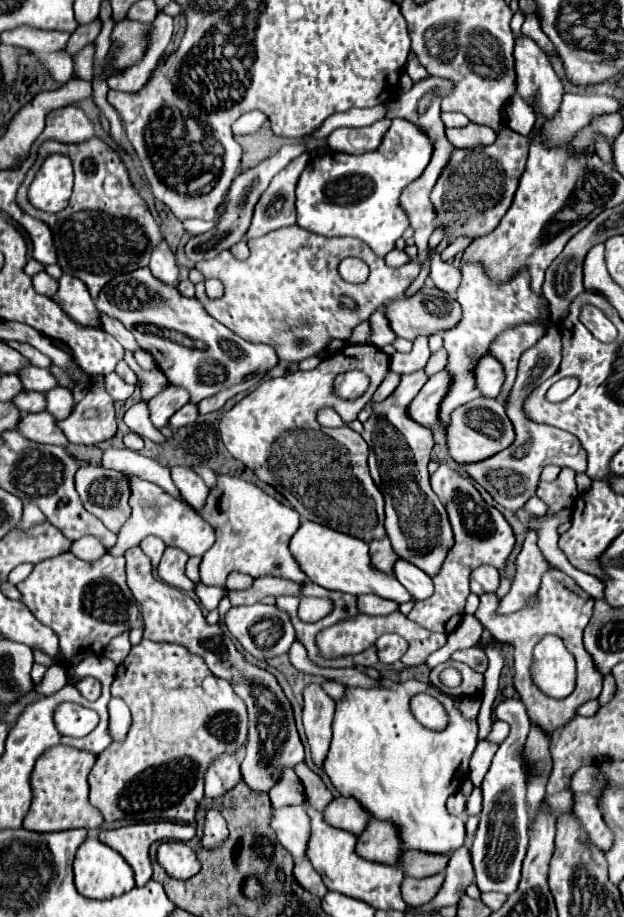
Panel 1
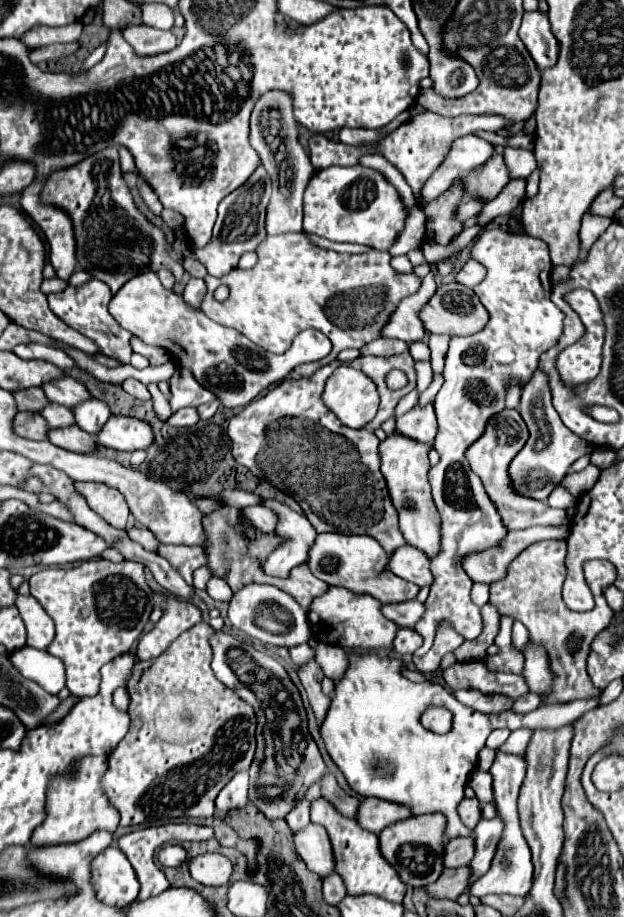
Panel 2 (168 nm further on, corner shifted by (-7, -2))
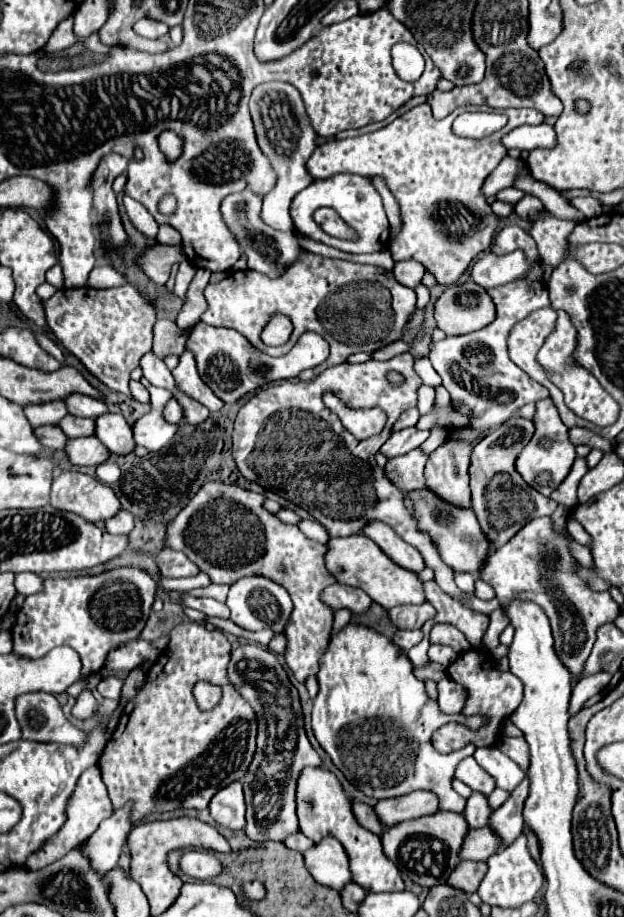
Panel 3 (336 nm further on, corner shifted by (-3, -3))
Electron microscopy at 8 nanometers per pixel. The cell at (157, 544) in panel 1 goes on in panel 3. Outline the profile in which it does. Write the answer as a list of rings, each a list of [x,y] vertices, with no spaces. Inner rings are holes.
[[[121,510],[117,516],[113,516],[113,520],[107,520],[105,526],[111,534],[131,534],[135,528],[135,518],[129,512]]]

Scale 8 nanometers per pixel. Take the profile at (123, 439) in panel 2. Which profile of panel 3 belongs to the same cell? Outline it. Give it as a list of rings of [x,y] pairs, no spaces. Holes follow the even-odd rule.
[[[152,385],[147,389],[150,394],[151,412],[141,416],[131,426],[131,430],[133,430],[133,440],[137,446],[145,446],[147,450],[157,450],[169,444],[169,440],[177,432],[177,426],[169,424],[163,418],[164,406],[172,398],[172,393]]]

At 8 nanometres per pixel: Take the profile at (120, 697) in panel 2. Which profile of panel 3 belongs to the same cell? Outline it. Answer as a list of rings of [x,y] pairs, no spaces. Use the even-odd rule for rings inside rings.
[[[101,680],[97,690],[105,696],[105,698],[111,698],[111,700],[119,700],[121,698],[121,680]]]

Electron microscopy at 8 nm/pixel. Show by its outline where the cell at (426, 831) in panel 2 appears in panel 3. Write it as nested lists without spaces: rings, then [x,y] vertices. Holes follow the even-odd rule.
[[[439,810],[435,814],[421,816],[417,820],[407,820],[407,822],[389,826],[381,834],[381,842],[383,842],[385,856],[401,872],[405,872],[415,884],[425,886],[425,888],[433,888],[437,884],[445,884],[445,880],[449,878],[449,874],[459,864],[457,852],[461,848],[461,840],[465,838],[467,830],[469,828],[465,824],[463,814]]]

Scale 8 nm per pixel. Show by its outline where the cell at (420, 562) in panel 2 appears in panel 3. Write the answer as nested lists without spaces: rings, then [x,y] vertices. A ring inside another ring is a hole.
[[[381,522],[369,524],[369,528],[365,528],[363,534],[371,538],[397,566],[417,574],[425,568],[423,556],[417,552],[417,548],[413,548],[411,544],[405,544],[387,524],[381,524]]]

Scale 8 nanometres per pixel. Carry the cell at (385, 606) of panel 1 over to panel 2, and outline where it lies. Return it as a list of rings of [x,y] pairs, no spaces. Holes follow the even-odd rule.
[[[413,599],[413,601],[405,601],[405,603],[383,605],[383,615],[385,615],[387,619],[391,619],[397,627],[413,629],[415,623],[421,619],[423,613],[425,613],[425,605],[419,603],[417,599]]]

